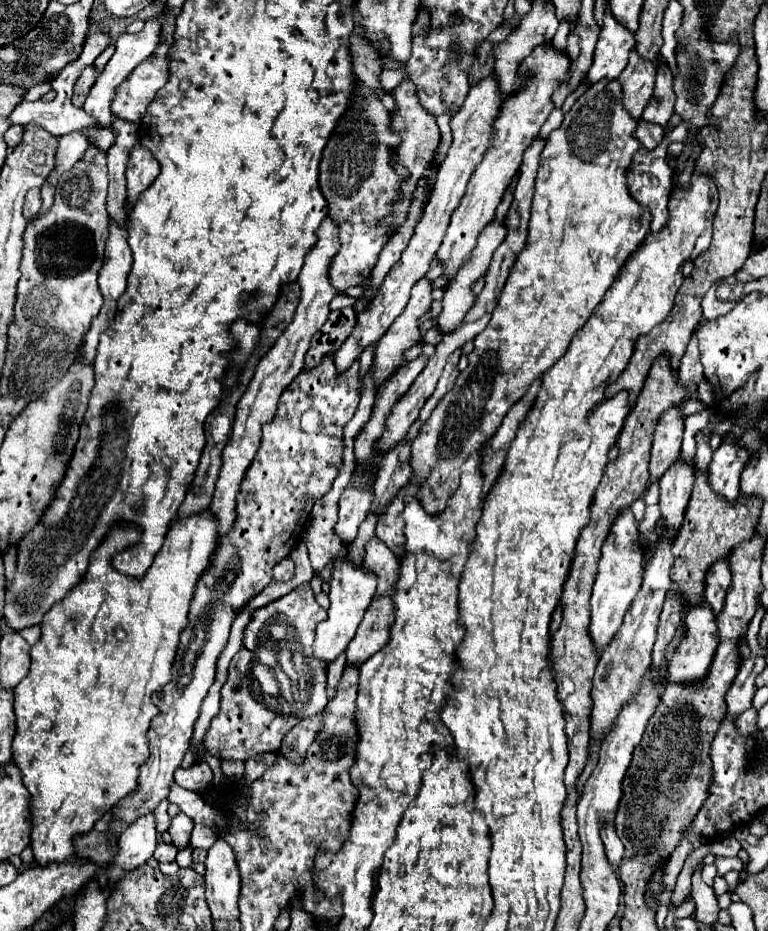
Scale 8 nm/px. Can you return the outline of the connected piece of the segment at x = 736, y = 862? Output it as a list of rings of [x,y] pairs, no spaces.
[[[715,857],[715,867],[717,867],[717,875],[725,875],[729,871],[741,871],[743,861],[739,857]]]

